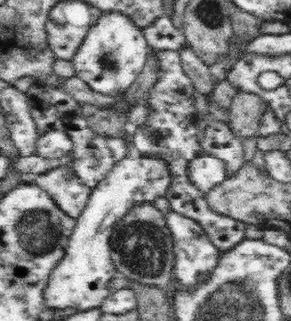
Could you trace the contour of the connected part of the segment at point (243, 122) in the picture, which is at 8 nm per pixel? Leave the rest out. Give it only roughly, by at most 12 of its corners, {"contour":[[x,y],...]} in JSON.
{"contour":[[237,91],[228,126],[237,136],[258,136],[271,111],[262,96]]}

